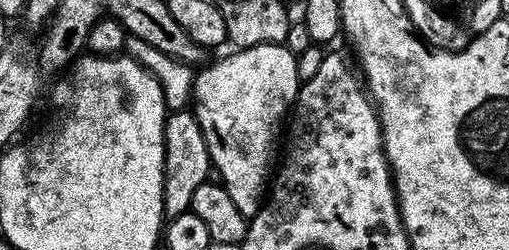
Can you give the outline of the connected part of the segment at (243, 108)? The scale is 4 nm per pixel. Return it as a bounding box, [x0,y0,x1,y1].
[193,44,299,219]

